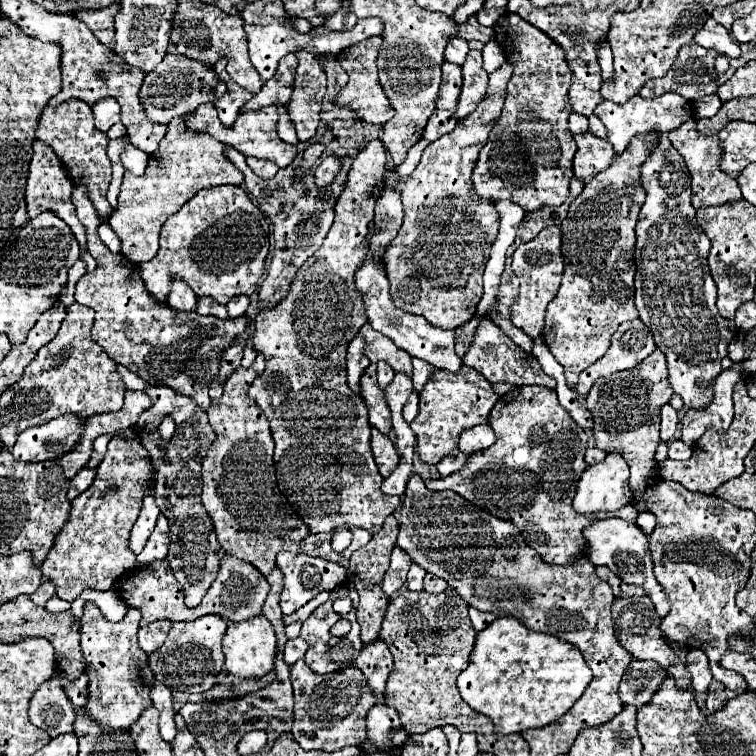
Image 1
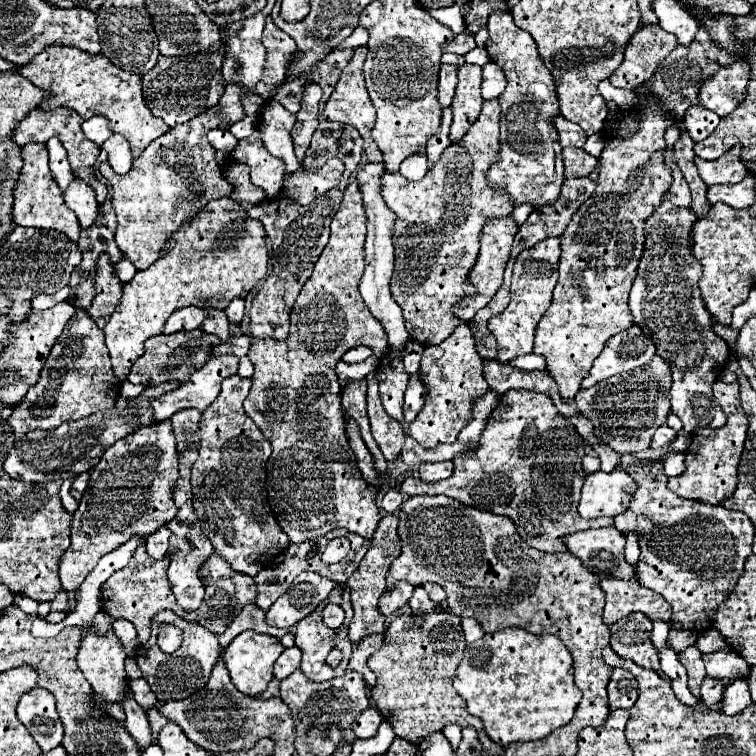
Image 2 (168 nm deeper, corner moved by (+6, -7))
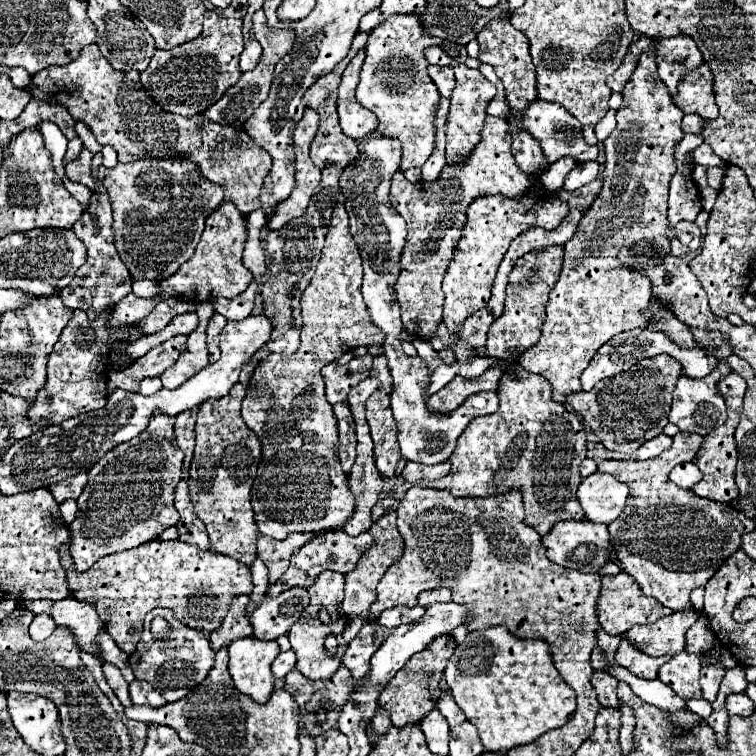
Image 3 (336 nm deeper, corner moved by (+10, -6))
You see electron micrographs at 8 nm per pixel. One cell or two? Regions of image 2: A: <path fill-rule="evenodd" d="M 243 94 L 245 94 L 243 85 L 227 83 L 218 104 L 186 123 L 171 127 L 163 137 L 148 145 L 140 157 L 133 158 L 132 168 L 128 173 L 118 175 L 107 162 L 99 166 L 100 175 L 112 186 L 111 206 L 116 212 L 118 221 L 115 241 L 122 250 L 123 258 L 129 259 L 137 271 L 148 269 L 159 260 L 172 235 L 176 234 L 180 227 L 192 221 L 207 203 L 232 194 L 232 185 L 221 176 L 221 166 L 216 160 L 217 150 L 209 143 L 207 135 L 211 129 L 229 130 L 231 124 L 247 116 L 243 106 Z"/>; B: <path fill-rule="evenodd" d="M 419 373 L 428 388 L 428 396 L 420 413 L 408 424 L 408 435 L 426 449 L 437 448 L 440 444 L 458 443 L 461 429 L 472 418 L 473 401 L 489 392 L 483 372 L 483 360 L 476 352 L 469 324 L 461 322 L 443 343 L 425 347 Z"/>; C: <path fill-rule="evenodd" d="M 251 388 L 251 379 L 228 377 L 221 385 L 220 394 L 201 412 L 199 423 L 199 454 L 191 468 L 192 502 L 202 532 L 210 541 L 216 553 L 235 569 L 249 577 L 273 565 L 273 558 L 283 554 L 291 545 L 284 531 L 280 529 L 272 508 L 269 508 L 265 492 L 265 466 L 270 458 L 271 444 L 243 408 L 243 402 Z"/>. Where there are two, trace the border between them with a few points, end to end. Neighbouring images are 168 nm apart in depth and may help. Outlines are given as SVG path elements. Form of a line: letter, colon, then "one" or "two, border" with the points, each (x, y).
A: one
B: one
C: one

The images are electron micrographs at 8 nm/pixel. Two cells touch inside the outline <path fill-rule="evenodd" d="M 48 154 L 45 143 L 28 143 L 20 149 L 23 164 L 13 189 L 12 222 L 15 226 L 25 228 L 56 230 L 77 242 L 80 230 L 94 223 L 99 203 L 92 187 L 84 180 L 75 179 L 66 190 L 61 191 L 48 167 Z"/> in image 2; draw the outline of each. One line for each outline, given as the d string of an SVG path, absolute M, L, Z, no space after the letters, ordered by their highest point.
M28 143L20 149L23 164L13 189L12 222L25 228L56 230L77 242L81 225L76 213L65 204L64 193L48 167L48 154L45 143Z
M75 179L70 182L70 185L63 193L65 204L76 213L81 229L92 226L97 217L99 207L92 187L84 180Z

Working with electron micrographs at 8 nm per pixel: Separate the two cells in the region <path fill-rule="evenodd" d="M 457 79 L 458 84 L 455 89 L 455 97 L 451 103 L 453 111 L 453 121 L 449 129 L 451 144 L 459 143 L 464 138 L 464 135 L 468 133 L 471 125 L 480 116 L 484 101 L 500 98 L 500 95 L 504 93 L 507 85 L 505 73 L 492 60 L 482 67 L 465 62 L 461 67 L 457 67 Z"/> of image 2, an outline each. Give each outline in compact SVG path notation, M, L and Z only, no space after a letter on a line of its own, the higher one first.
M492 60L482 66L483 85L481 86L481 95L485 101L498 99L504 93L507 85L505 73L497 67Z
M464 63L457 67L458 84L452 100L453 121L449 129L451 144L459 143L477 121L484 99L481 95L483 85L482 67Z

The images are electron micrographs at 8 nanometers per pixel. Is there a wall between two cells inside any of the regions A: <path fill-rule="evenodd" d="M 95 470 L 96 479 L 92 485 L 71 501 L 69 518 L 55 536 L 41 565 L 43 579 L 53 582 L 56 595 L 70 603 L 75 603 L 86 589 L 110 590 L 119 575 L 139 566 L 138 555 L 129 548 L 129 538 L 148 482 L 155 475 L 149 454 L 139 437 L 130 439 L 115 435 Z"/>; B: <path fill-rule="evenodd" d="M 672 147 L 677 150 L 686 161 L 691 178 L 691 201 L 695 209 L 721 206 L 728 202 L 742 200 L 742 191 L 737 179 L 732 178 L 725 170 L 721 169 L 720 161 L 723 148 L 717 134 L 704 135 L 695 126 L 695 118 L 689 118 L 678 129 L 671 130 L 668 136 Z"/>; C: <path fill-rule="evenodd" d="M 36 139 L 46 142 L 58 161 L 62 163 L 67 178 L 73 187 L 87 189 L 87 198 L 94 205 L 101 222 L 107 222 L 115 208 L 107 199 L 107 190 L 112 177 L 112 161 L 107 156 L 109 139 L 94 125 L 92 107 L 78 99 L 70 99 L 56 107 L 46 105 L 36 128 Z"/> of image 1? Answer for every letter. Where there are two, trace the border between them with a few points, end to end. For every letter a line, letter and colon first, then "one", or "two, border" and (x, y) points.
A: one
B: one
C: one

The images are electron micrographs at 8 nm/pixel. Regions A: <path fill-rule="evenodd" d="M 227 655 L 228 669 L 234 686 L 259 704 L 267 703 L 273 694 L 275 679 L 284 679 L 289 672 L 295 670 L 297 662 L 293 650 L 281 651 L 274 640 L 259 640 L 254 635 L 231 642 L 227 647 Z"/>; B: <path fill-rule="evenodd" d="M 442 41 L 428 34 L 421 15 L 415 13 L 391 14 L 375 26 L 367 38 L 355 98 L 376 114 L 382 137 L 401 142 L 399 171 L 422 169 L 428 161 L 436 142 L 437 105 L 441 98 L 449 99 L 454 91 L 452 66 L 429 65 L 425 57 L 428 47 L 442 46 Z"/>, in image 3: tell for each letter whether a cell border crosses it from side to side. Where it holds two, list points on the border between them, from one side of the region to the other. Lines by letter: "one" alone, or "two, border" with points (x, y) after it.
A: two, border (280, 650), (270, 666), (271, 674), (275, 678)
B: two, border (429, 65), (426, 68), (427, 74), (441, 97)

